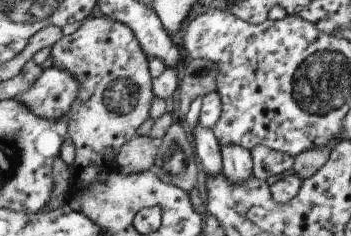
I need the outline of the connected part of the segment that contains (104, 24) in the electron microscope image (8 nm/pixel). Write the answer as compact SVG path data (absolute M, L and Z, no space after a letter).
M102 17L84 19L72 34L62 35L52 46L47 64L66 70L78 80L74 100L68 109L67 134L74 146L74 159L69 166L71 193L93 184L94 178L110 171L119 148L125 141L136 136L136 128L146 120L152 102L152 78L148 70L148 57L140 48L134 33L117 20Z

